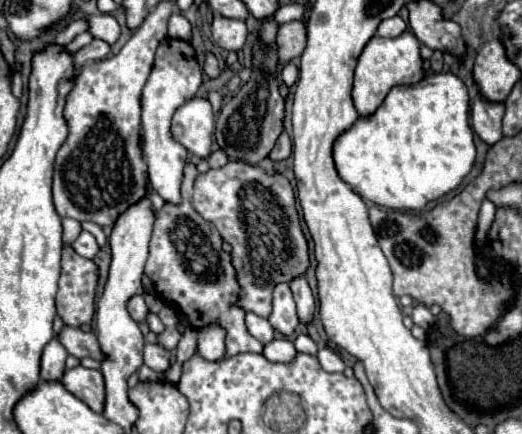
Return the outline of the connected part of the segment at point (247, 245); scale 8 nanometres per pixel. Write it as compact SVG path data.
M228 162L218 170L200 174L194 182L194 208L198 214L212 222L220 236L232 244L232 262L240 280L240 306L262 318L270 316L272 290L278 282L290 282L292 276L304 274L308 268L308 244L300 230L294 192L282 174L266 174L262 168L246 162Z

